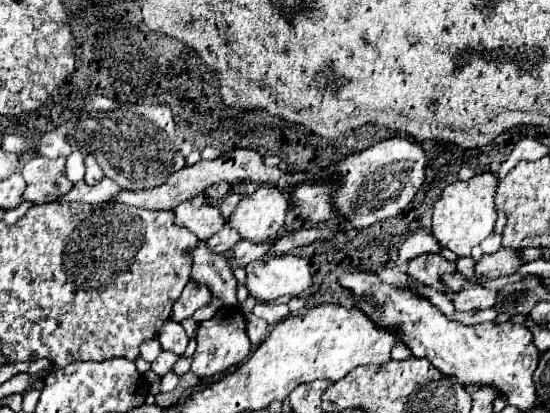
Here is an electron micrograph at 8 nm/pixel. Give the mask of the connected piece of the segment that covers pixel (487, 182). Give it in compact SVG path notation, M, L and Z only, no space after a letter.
M490 171L474 175L468 181L456 181L444 187L438 201L434 203L434 213L432 213L432 235L440 241L442 247L454 251L458 257L468 257L470 251L494 231L496 187L498 187L498 179Z

